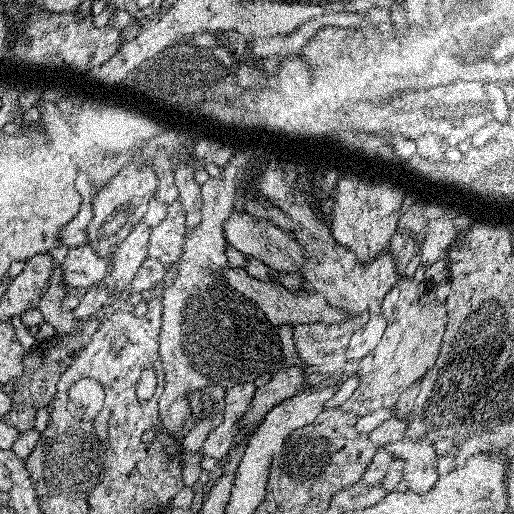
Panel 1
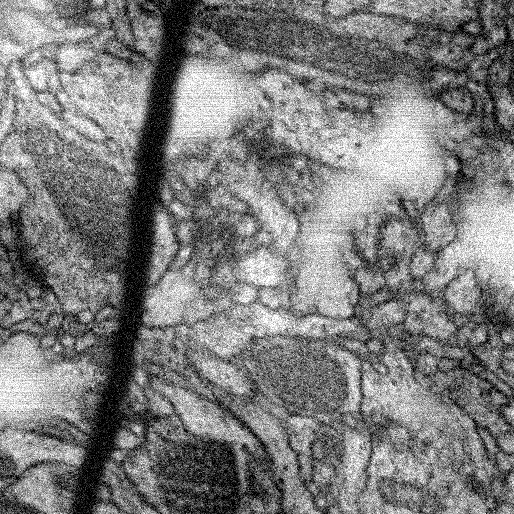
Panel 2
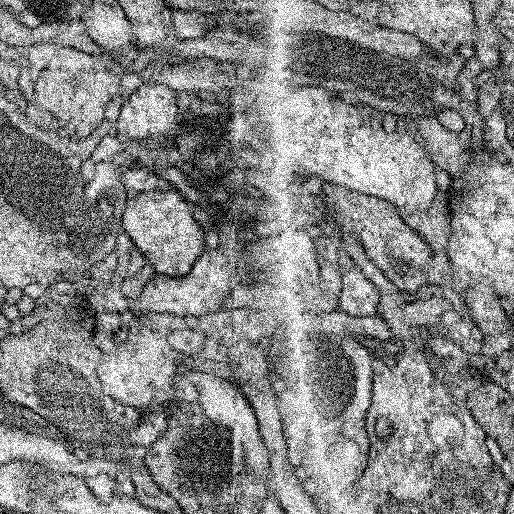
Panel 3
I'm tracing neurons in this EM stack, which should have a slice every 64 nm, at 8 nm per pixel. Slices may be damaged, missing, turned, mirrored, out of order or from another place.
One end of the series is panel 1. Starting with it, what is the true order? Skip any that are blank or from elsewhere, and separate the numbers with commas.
1, 3, 2

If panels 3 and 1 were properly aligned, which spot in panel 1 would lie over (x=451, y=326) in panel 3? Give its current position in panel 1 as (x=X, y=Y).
(x=72, y=288)

